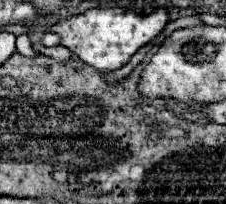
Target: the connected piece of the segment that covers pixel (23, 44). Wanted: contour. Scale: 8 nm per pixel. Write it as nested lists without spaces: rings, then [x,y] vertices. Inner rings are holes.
[[[18,35],[18,39],[16,39],[16,51],[22,53],[22,55],[28,55],[28,57],[35,57],[39,54],[32,49],[32,43],[30,43],[28,35]]]

